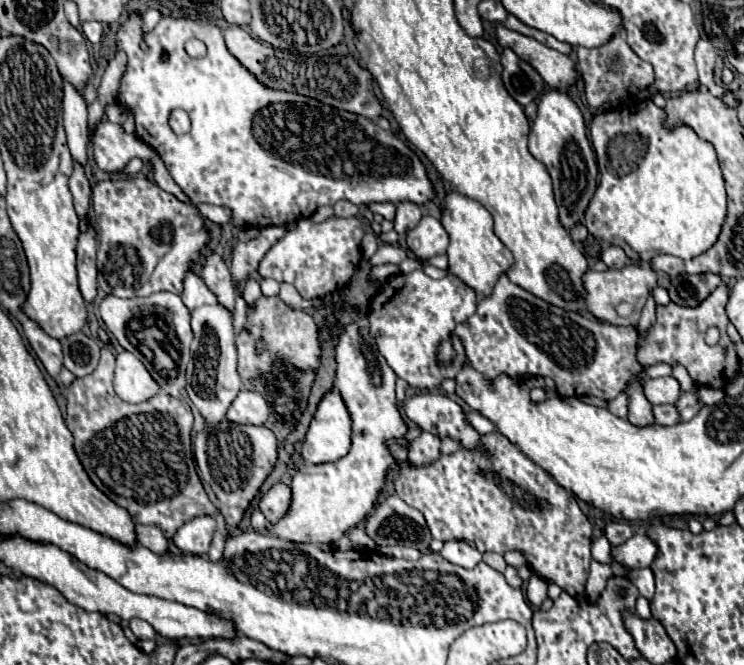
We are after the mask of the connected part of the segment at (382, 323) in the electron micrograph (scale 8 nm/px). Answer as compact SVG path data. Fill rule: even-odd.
M421 270L411 274L397 274L385 282L379 294L371 300L369 322L371 334L377 340L381 354L395 370L395 374L407 380L413 388L431 390L439 388L443 378L455 378L457 370L465 362L465 350L459 344L453 344L457 356L455 362L443 364L437 358L441 340L459 340L453 330L457 322L465 322L477 308L477 294L463 280L453 274L447 274L441 280L433 280Z

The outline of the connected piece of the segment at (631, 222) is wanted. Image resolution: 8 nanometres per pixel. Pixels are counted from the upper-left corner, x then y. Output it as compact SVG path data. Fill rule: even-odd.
M653 100L597 114L591 122L591 142L597 154L599 186L587 206L585 226L595 236L620 246L635 262L649 262L657 254L691 260L709 250L721 234L727 218L727 192L715 148L699 138L691 126L665 126L667 114Z

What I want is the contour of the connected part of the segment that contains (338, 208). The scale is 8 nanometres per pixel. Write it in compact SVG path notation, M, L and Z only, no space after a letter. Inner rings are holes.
M339 200L335 206L335 216L357 216L357 212L359 212L359 208L353 204L353 202L349 202L349 200Z

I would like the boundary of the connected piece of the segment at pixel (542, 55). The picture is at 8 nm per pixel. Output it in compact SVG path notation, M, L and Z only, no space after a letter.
M495 24L495 34L499 46L511 48L521 60L529 62L541 74L549 88L567 90L577 80L577 70L569 56L537 42L535 38L509 30L503 24Z

